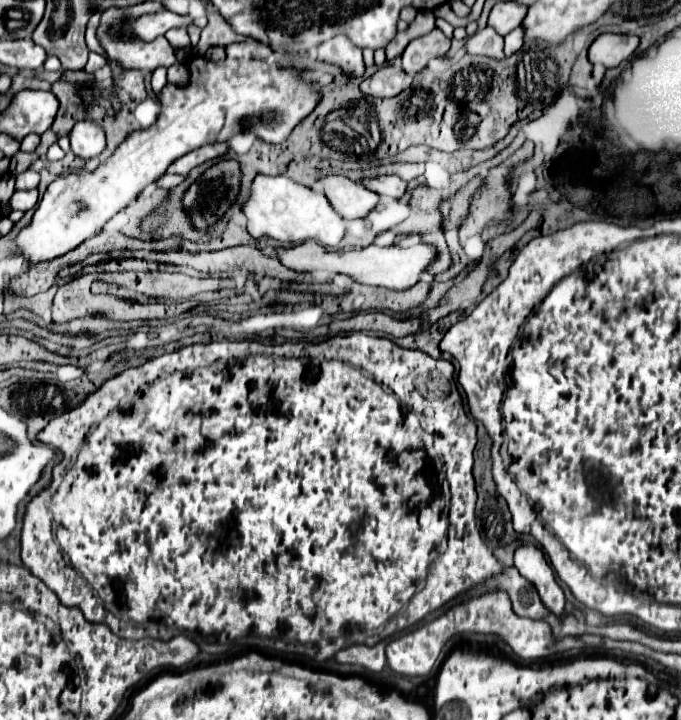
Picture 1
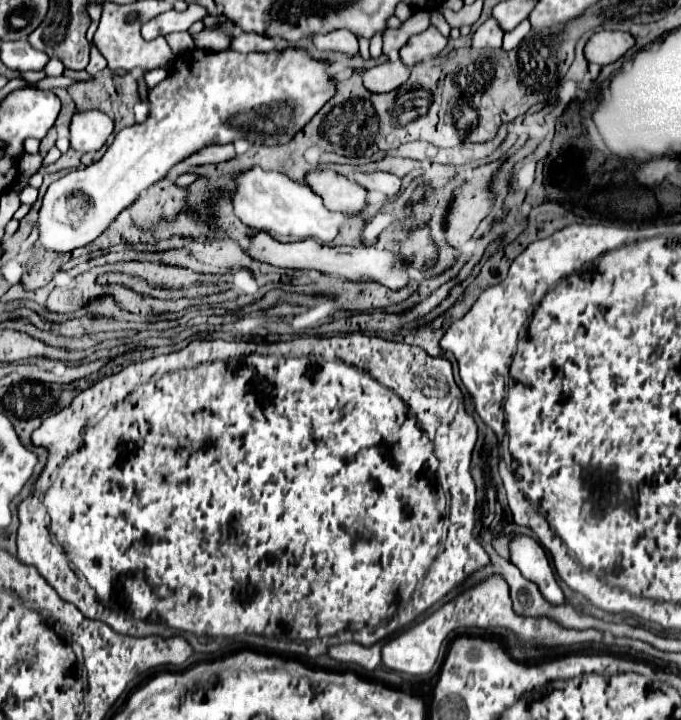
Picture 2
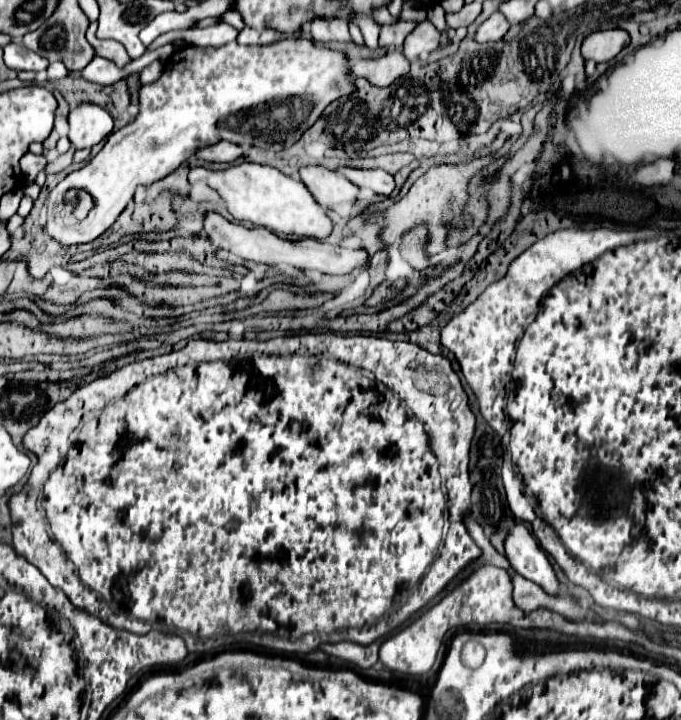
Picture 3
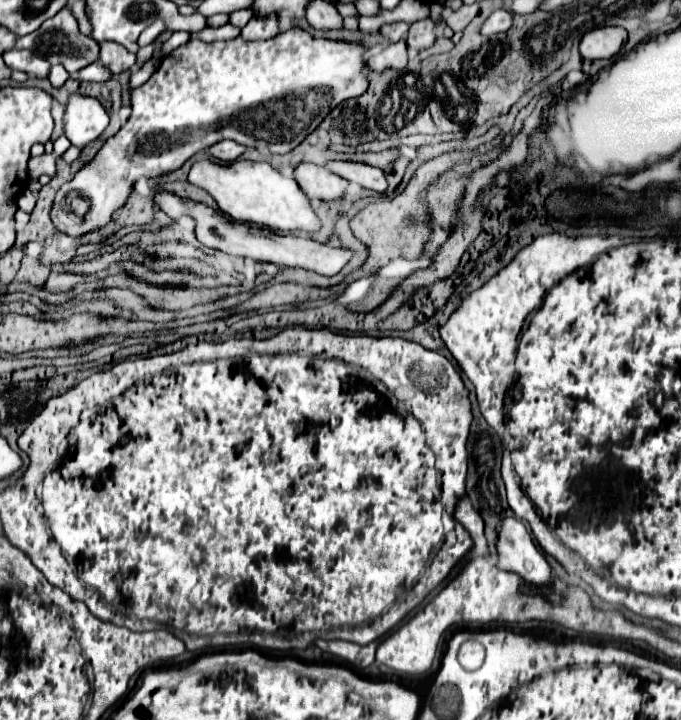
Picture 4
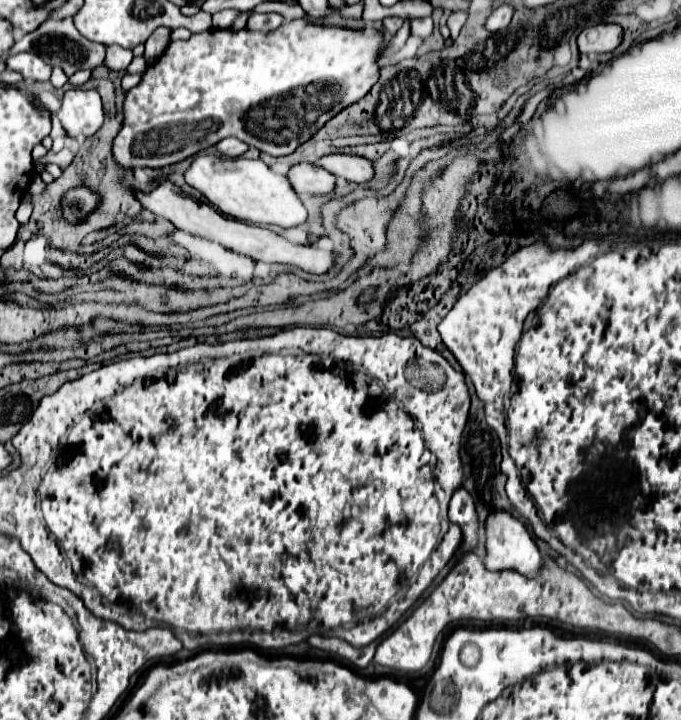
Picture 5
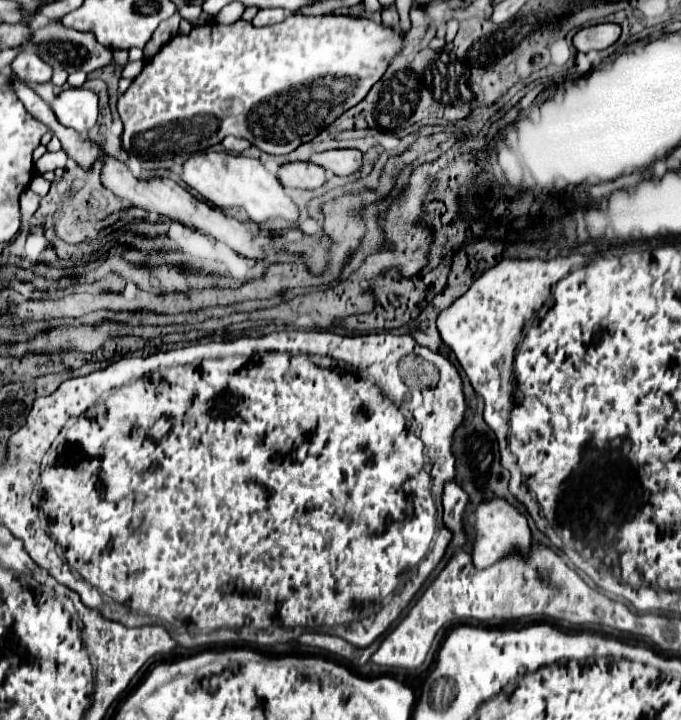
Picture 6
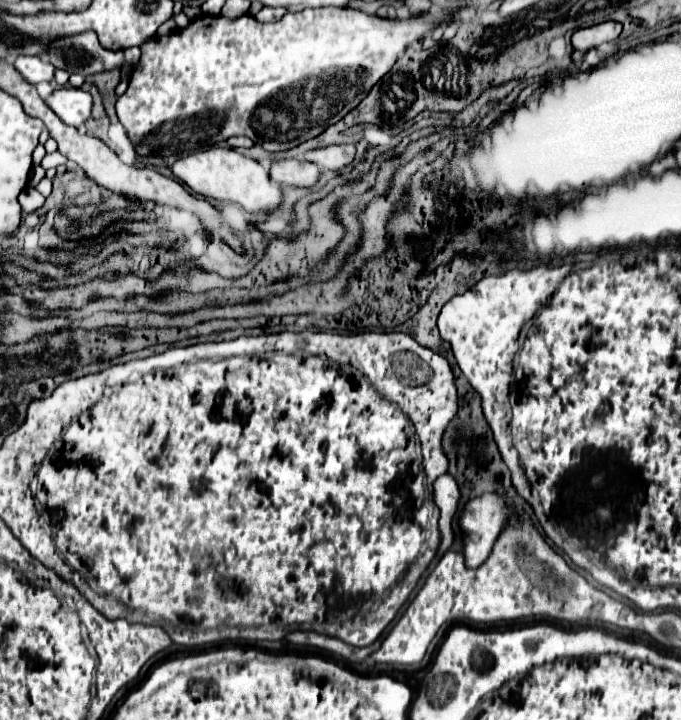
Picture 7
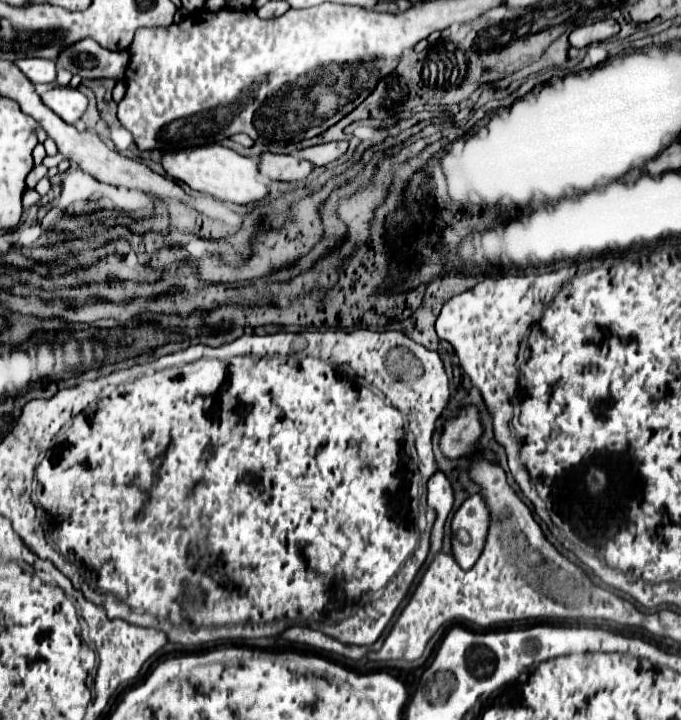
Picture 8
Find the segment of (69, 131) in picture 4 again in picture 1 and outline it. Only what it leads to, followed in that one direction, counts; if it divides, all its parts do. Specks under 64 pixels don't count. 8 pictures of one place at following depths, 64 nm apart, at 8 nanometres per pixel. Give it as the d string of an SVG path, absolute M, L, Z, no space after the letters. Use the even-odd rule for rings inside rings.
M84 118L84 120L76 122L72 132L70 132L70 146L72 146L72 152L82 156L84 160L92 158L92 156L98 156L106 148L104 128L98 126L90 118Z

